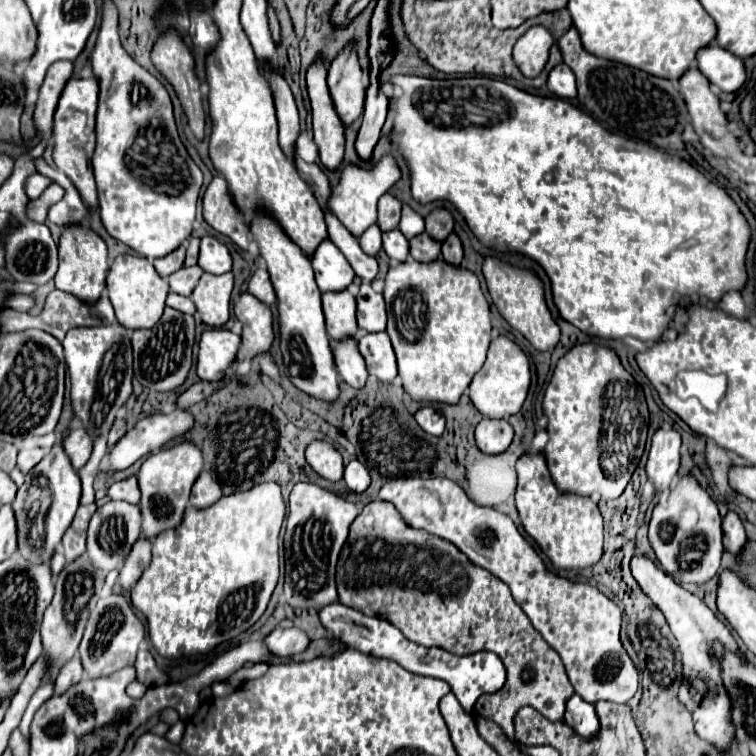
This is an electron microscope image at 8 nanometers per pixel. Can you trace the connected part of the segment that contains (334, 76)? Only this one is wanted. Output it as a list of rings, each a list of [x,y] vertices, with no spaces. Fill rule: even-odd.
[[[352,44],[344,46],[330,64],[328,86],[334,98],[334,106],[346,126],[356,122],[364,110],[366,90],[362,84],[362,76],[364,72],[358,62],[356,48]]]

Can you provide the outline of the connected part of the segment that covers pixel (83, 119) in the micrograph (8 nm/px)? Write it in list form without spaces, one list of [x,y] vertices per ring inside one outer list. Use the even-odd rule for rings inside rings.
[[[70,78],[60,94],[58,108],[53,119],[53,160],[78,188],[86,206],[96,208],[96,182],[92,174],[92,154],[96,148],[96,102],[98,102],[98,82],[84,78]]]

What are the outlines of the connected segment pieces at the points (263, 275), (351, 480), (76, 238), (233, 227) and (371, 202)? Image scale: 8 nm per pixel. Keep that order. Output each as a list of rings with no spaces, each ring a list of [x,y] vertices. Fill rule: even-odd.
[[[260,266],[254,272],[254,276],[248,282],[248,290],[250,290],[250,294],[262,298],[262,302],[266,302],[268,306],[276,304],[276,292],[274,292],[274,286],[270,282],[270,274],[268,274],[266,266]]]
[[[352,460],[346,468],[344,468],[344,480],[346,480],[346,484],[348,484],[348,488],[350,490],[354,490],[354,492],[364,492],[366,488],[368,488],[368,484],[370,484],[370,472],[368,472],[368,468],[366,468],[366,464],[362,464],[360,460]]]
[[[70,224],[62,228],[60,242],[60,268],[56,274],[56,288],[66,290],[70,294],[78,294],[78,298],[98,298],[98,294],[104,292],[106,274],[108,274],[108,248],[106,242],[84,224]]]
[[[216,174],[204,192],[204,218],[206,222],[226,234],[238,248],[246,250],[250,246],[250,230],[246,228],[246,218],[230,198],[228,182]]]
[[[384,154],[378,162],[368,164],[368,166],[360,166],[360,164],[344,164],[342,174],[340,174],[340,182],[334,186],[334,194],[330,198],[330,210],[334,210],[334,214],[338,214],[340,222],[350,228],[352,234],[362,236],[362,230],[366,230],[368,226],[372,226],[376,222],[376,202],[378,198],[388,192],[388,188],[392,188],[398,180],[400,180],[400,168],[398,162],[392,154]]]

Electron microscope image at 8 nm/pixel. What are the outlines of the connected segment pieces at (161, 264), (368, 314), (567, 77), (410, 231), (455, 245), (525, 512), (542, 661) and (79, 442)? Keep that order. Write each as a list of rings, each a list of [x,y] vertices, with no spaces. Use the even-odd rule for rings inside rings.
[[[182,244],[178,250],[170,252],[164,258],[156,258],[154,268],[162,278],[166,278],[166,276],[170,276],[172,272],[176,272],[176,270],[180,270],[184,266],[184,258],[186,258],[186,244]]]
[[[362,282],[356,300],[358,300],[358,326],[366,328],[368,332],[386,330],[384,296],[374,292],[370,282]]]
[[[558,64],[556,68],[552,68],[552,72],[548,76],[548,88],[552,94],[566,98],[566,100],[576,98],[576,94],[578,94],[576,76],[566,64]]]
[[[404,204],[404,208],[402,208],[402,220],[400,220],[398,228],[410,240],[410,238],[414,238],[414,234],[422,234],[422,230],[424,230],[424,218],[416,210],[412,210],[412,206]]]
[[[452,232],[444,244],[442,244],[442,258],[454,266],[458,266],[462,262],[462,256],[464,256],[464,250],[462,250],[462,242],[460,238]]]
[[[526,452],[516,462],[518,472],[518,490],[516,490],[516,506],[520,512],[520,520],[526,532],[538,542],[542,552],[552,560],[556,568],[588,568],[596,564],[602,556],[602,516],[598,504],[574,492],[562,492],[556,488],[544,452],[530,454]]]
[[[374,500],[364,506],[364,510],[356,516],[350,526],[350,536],[342,546],[338,568],[336,568],[336,586],[338,600],[346,606],[362,610],[370,616],[386,618],[394,624],[402,634],[420,646],[436,646],[458,656],[474,654],[478,650],[492,650],[500,656],[506,666],[508,678],[506,686],[490,696],[490,704],[476,704],[474,714],[486,716],[494,720],[508,738],[514,736],[514,716],[522,706],[532,706],[546,718],[562,718],[566,708],[566,698],[574,694],[568,676],[564,672],[562,660],[556,650],[540,636],[540,632],[532,626],[530,618],[524,610],[514,602],[510,588],[488,570],[472,564],[454,544],[442,540],[438,536],[428,534],[426,530],[416,530],[408,526],[402,514],[394,504],[386,500]],[[530,670],[532,678],[528,682],[522,680],[522,672]]]
[[[78,426],[78,428],[74,428],[70,432],[70,436],[64,442],[64,448],[66,448],[66,452],[68,452],[70,460],[72,460],[74,470],[80,470],[88,462],[88,458],[92,454],[92,444],[94,444],[92,436],[88,434],[86,428]]]

